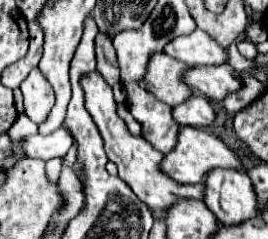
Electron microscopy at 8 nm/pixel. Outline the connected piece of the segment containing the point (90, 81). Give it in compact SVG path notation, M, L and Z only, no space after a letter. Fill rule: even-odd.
M88 72L82 76L80 80L82 88L84 88L84 96L86 96L86 110L92 116L94 124L98 126L102 138L104 138L104 150L108 154L108 160L112 160L118 166L118 176L132 188L132 192L146 204L150 206L154 212L164 212L170 208L170 204L174 204L178 198L200 198L204 196L204 184L192 184L192 186L184 186L178 184L174 180L170 180L168 176L164 176L158 168L160 164L160 156L162 152L156 150L148 140L144 140L142 136L132 136L130 130L126 128L124 120L116 114L116 102L112 96L112 88L110 84L102 78L100 72Z

